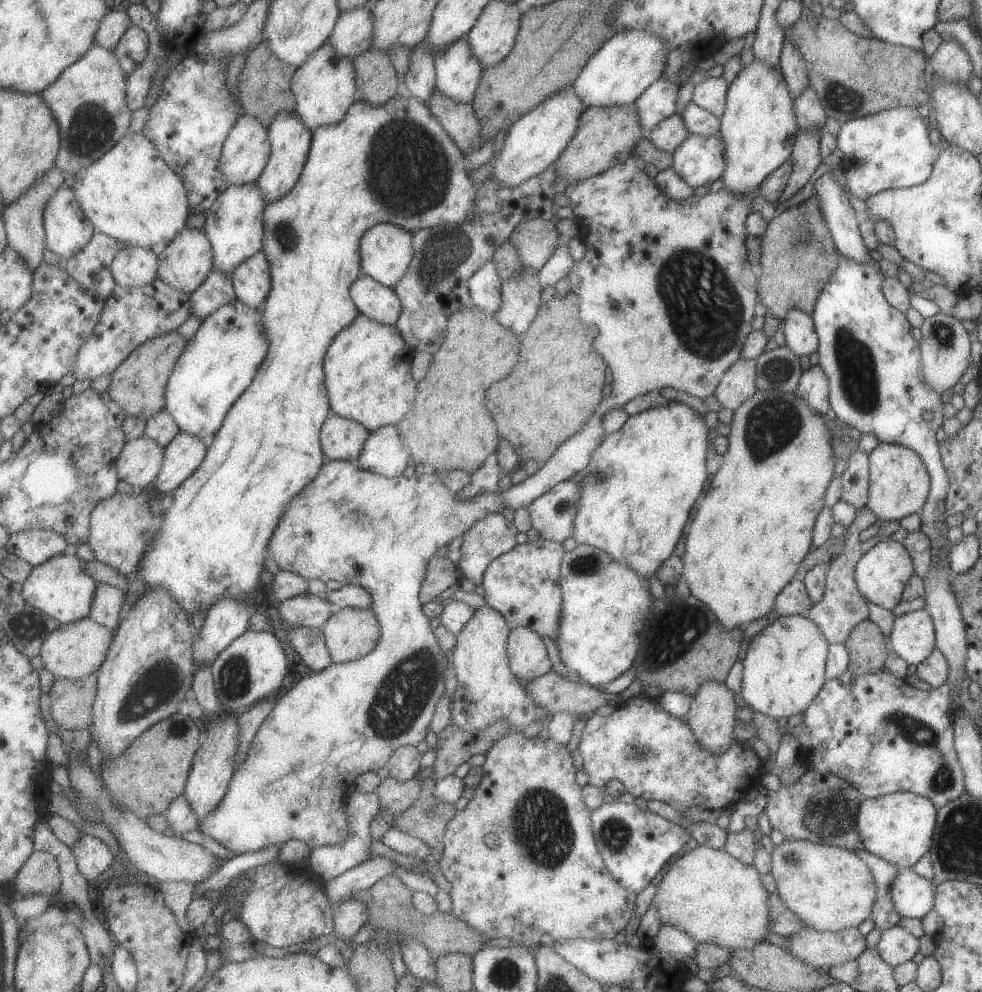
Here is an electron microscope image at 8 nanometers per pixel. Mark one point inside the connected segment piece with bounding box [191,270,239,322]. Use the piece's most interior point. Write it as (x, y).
(219, 291)

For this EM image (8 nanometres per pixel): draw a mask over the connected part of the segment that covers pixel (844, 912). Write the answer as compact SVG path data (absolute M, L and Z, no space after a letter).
M785 840L776 845L771 874L778 887L776 893L804 926L816 931L837 932L858 927L871 918L877 887L870 868L854 851L807 841Z

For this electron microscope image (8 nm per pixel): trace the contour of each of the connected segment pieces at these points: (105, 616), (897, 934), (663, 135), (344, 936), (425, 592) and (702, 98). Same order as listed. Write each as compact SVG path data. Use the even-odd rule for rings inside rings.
M100 582L92 606L91 618L113 632L118 630L128 596L127 589Z
M897 925L883 932L876 948L884 962L894 968L913 960L919 952L919 938Z
M678 113L666 118L647 135L653 146L669 154L674 154L688 136L689 130Z
M351 899L337 908L335 922L337 923L334 937L341 938L345 943L352 946L354 938L360 928L369 923L370 914L366 902Z
M448 556L435 557L429 565L429 572L422 588L422 601L429 604L441 599L450 588L462 583L463 579L464 575L458 564Z
M719 74L700 81L694 86L693 101L717 118L724 115L727 102L728 84Z

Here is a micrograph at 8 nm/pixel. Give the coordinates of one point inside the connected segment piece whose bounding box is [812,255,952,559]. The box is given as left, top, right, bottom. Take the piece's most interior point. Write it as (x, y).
(872, 362)

